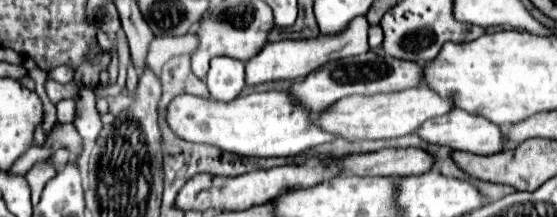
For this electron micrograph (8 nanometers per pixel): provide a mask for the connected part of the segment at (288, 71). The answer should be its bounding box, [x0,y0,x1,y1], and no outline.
[246,16,368,84]

